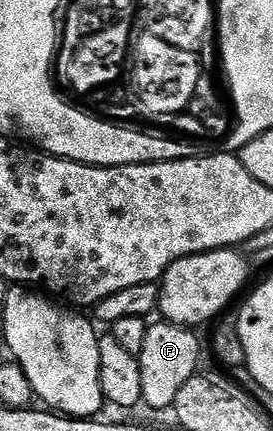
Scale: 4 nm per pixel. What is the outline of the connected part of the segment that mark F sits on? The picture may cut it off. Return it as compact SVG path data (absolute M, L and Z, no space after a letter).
M159 320L159 323L148 325L147 335L145 336L145 348L137 357L141 364L141 392L143 402L153 408L165 408L175 405L177 392L181 392L181 387L191 378L196 377L199 366L199 338L194 329L186 326L174 326L172 322Z

